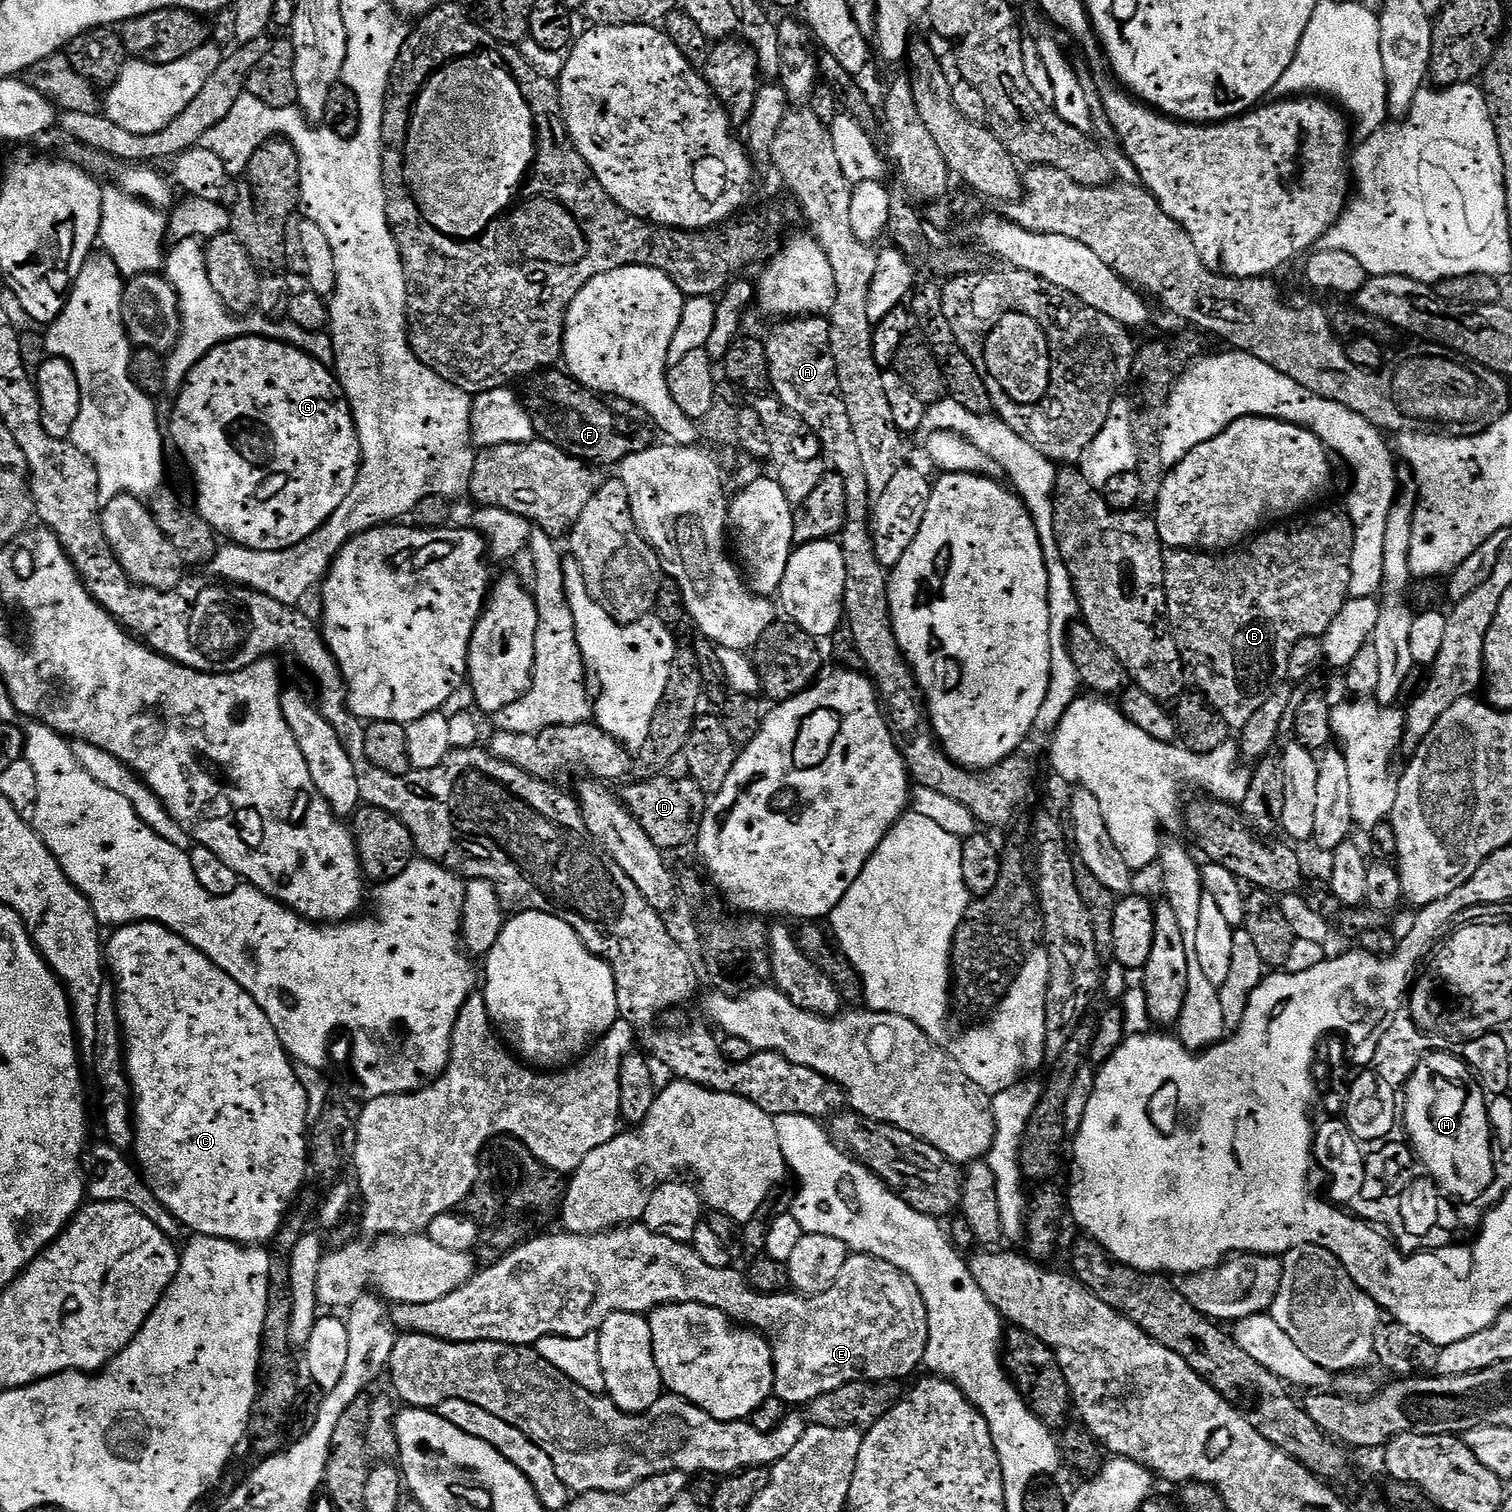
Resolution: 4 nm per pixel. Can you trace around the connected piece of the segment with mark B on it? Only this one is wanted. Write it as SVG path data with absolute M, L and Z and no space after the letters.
M1324 508L1321 512L1311 512L1285 519L1283 522L1253 535L1247 541L1246 546L1225 551L1223 554L1209 554L1204 550L1165 551L1164 586L1168 593L1166 610L1172 635L1175 636L1176 645L1184 659L1184 667L1190 673L1191 683L1192 680L1196 683L1193 685L1208 699L1212 709L1228 723L1229 729L1242 730L1246 726L1246 722L1250 722L1250 718L1254 718L1254 714L1258 714L1258 710L1262 710L1262 702L1266 702L1266 698L1270 698L1270 694L1285 683L1287 663L1290 662L1291 651L1294 650L1295 644L1307 636L1323 637L1330 622L1334 622L1334 618L1338 618L1338 612L1350 598L1351 554L1355 544L1355 527L1352 525L1352 519L1344 510L1331 512L1330 509Z

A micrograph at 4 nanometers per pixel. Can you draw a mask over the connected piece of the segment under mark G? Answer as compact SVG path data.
M238 336L235 340L228 340L224 344L218 345L214 350L210 350L210 354L206 354L206 358L202 358L194 366L194 370L188 375L184 381L183 388L179 389L176 400L176 409L172 412L172 436L170 432L170 440L176 443L176 448L180 451L182 459L188 463L188 468L192 471L192 476L196 479L196 500L195 507L202 514L202 518L206 518L206 522L212 528L215 528L221 537L229 536L227 539L233 544L240 544L244 548L253 548L258 551L282 551L284 548L294 547L304 539L313 535L327 519L334 514L334 510L338 510L338 506L342 506L346 496L350 494L350 490L354 489L354 482L360 473L360 439L356 436L356 423L350 415L348 399L343 396L340 391L340 381L335 379L331 371L326 370L325 365L317 364L313 356L308 356L304 352L299 352L297 348L289 348L287 344L280 343L279 340L264 340L260 336Z

